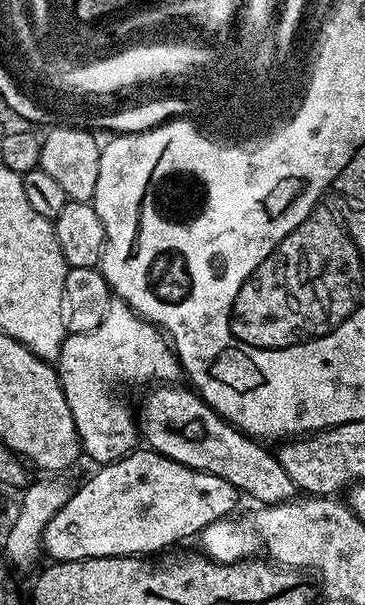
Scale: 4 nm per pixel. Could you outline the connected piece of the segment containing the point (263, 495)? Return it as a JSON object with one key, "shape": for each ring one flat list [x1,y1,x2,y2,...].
{"shape":[[160,384,152,390,140,402,140,411,135,411,134,417,138,427,139,437,147,449,158,452,170,460,178,460,178,464,186,464,191,470,201,470,214,476,222,476,241,495,249,494,253,503,273,506,279,502,290,502,297,497,298,491,294,480,286,476,286,468,280,466,280,459,275,453,267,450,267,445,261,444,257,439,248,437,247,434,237,430,221,418,215,410,205,404,203,398,195,389,181,384]]}

